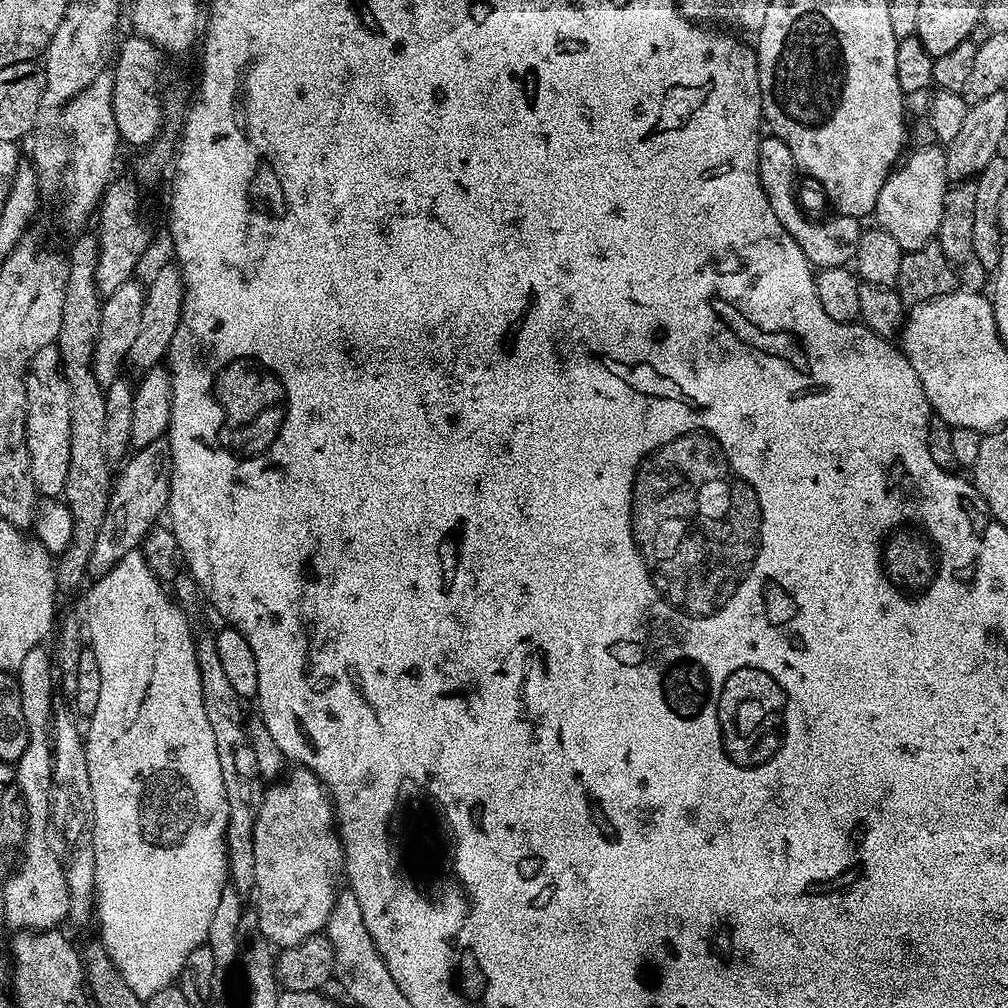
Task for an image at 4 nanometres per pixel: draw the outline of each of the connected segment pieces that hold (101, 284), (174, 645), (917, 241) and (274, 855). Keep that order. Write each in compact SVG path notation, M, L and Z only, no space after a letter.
M113 179L104 192L98 209L100 232L98 239L98 262L96 263L96 285L101 297L107 298L126 281L133 279L132 271L140 255L148 248L148 228L140 221L140 192L132 180Z
M137 550L126 554L126 558L119 560L105 576L99 577L95 581L96 585L88 592L88 601L86 608L92 612L92 636L96 636L96 656L100 656L100 668L104 668L104 678L102 680L102 690L98 697L98 707L95 708L94 714L87 717L86 720L86 735L84 736L84 749L86 750L86 762L90 770L90 790L94 794L94 866L96 867L96 903L94 905L95 915L100 916L100 933L98 939L104 945L104 949L110 954L110 958L114 962L116 969L122 974L122 978L126 978L126 986L130 986L130 990L134 990L134 994L138 994L138 998L144 1001L151 1001L154 994L158 994L158 990L163 988L171 988L177 983L182 966L186 962L186 954L190 954L190 950L201 947L207 941L208 931L210 930L210 918L214 918L214 910L218 906L218 898L222 898L226 887L226 881L229 879L228 871L228 852L227 852L227 802L226 802L226 787L222 782L221 763L218 762L217 743L214 740L214 733L211 730L209 719L206 718L206 709L202 700L202 678L199 676L199 666L195 658L194 633L188 625L188 620L184 617L185 609L171 595L169 597L164 593L165 585L161 579L152 572L147 560L142 551Z
M943 147L918 148L911 154L913 156L908 161L905 159L882 186L874 213L875 223L886 230L886 234L890 234L890 238L894 238L905 252L913 252L935 241L938 222L942 222L944 199L950 187Z
M296 766L291 770L292 773L289 771L283 779L273 783L265 791L254 823L254 899L256 898L256 920L260 923L257 924L258 930L280 950L298 946L298 942L323 933L336 905L336 883L339 880L341 883L345 861L344 846L334 827L334 809L328 789L309 768Z

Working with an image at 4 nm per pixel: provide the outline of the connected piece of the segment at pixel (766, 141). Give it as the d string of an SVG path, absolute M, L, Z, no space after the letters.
M771 134L761 139L758 150L758 174L760 185L766 194L766 202L770 202L770 210L774 210L786 234L790 234L790 238L798 242L798 246L802 248L802 254L806 254L813 269L842 268L855 261L862 231L861 221L855 216L839 214L832 214L829 220L824 220L821 224L807 224L804 221L804 216L800 213L800 204L796 201L798 169L794 162L794 154L790 154L790 146L786 146L786 142L782 142L777 136Z

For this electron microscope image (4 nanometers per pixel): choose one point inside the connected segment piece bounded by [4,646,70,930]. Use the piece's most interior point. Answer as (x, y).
(36, 897)

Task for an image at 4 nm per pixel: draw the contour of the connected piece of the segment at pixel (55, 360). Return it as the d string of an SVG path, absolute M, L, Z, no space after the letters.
M55 344L46 346L34 354L28 367L28 417L26 418L26 446L30 454L30 474L36 483L36 491L44 498L60 498L66 486L66 470L70 470L70 390L66 386L64 372L60 368L60 352Z

